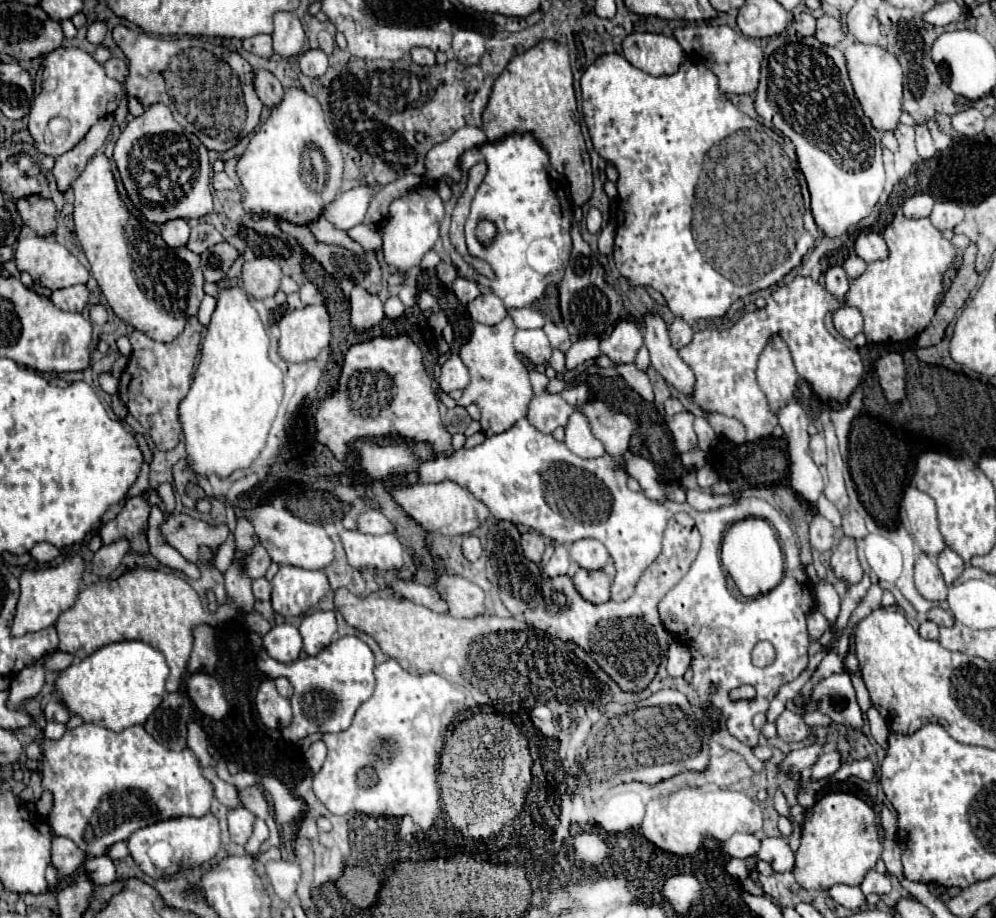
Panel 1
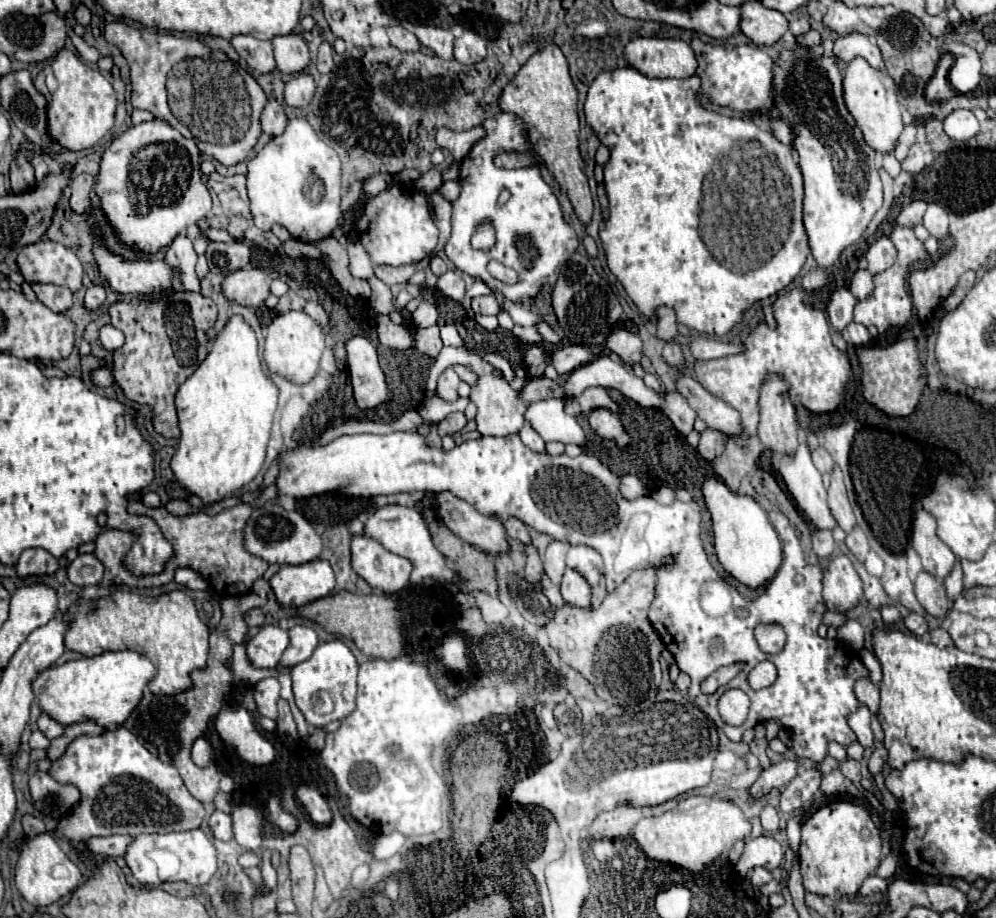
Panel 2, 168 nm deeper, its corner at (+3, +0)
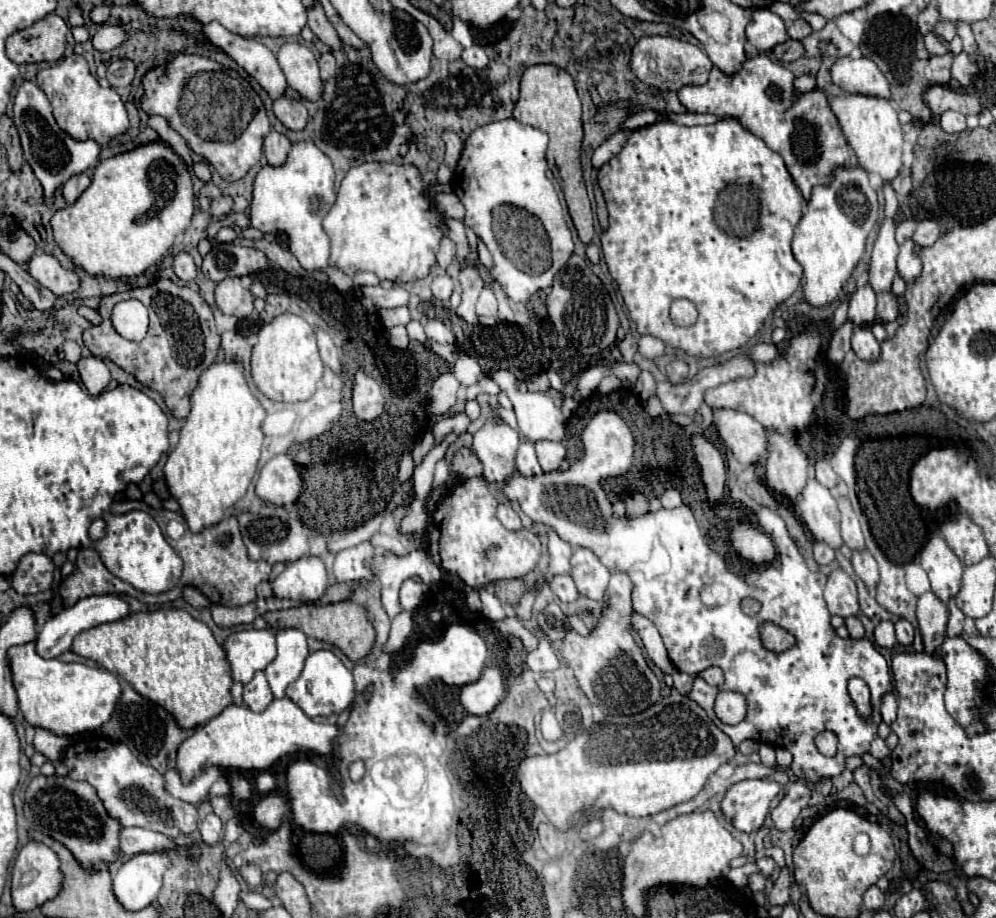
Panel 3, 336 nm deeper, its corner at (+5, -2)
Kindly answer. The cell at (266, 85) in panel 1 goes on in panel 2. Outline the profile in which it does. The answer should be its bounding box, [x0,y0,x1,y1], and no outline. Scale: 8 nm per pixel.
[262,96,288,136]

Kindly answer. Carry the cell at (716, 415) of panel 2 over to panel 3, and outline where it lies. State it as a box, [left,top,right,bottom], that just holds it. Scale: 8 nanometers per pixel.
[714,410,766,464]

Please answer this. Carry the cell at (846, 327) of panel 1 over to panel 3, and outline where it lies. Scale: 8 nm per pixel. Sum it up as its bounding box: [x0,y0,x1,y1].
[852,326,880,362]

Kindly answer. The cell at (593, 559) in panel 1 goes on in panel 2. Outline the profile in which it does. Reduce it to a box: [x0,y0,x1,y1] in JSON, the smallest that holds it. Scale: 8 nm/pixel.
[566,544,604,586]

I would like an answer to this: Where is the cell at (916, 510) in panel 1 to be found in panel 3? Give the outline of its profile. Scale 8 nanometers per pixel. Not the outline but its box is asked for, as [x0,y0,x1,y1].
[920,534,964,602]

